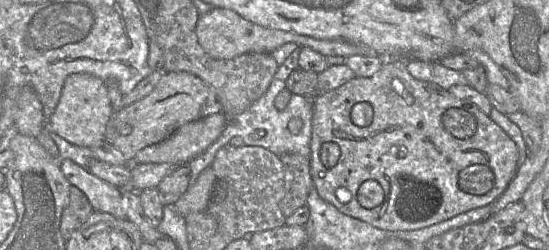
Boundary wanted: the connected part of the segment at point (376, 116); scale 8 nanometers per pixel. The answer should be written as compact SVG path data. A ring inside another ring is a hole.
M407 60L384 61L382 68L371 77L355 77L331 91L319 92L314 99L312 138L310 144L310 174L319 196L341 213L387 231L410 231L427 228L458 214L494 203L507 189L518 170L519 150L513 139L488 115L468 100L460 100L448 89L415 79L407 69ZM400 79L408 93L408 102L392 89L392 80Z

